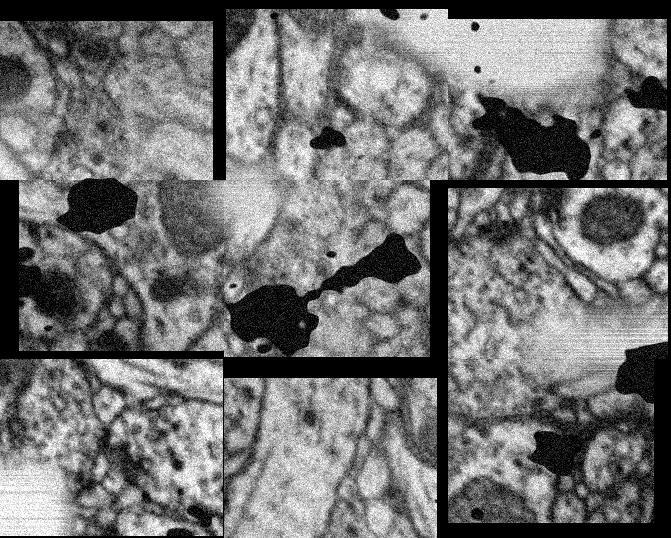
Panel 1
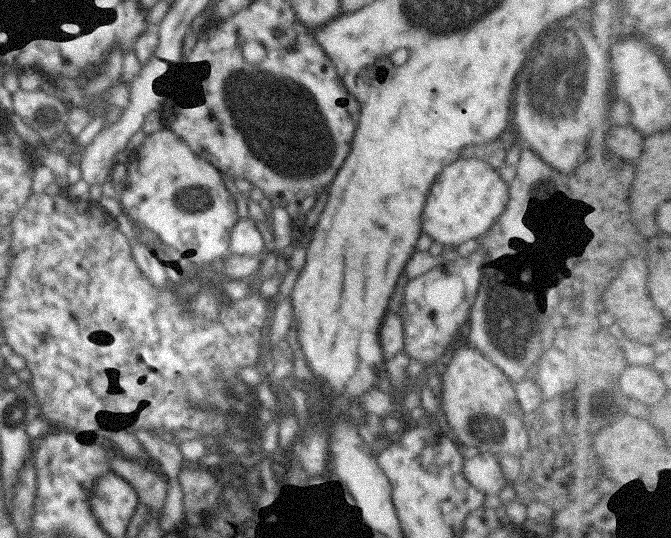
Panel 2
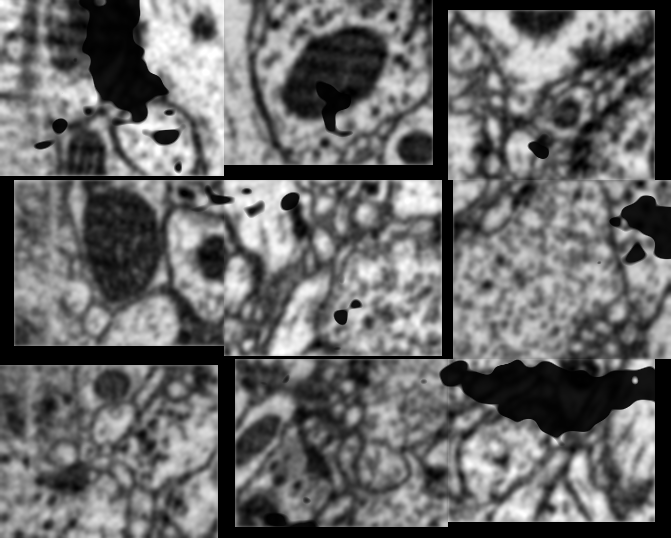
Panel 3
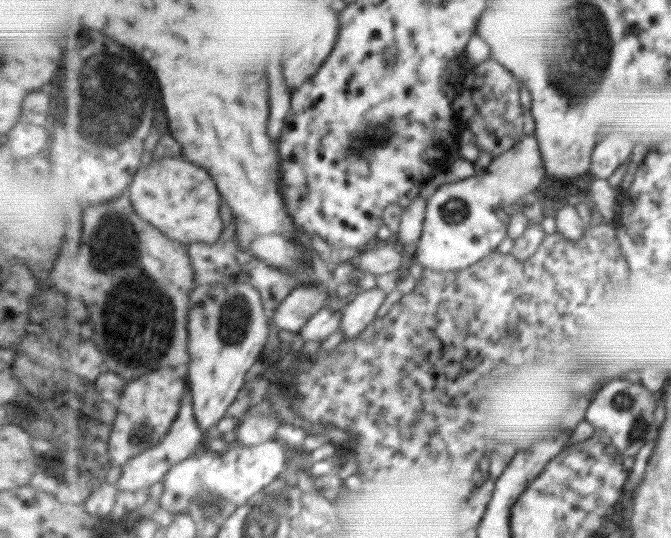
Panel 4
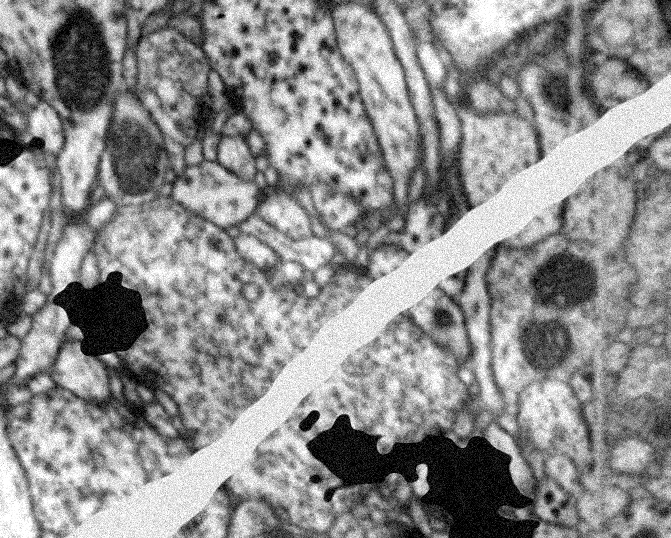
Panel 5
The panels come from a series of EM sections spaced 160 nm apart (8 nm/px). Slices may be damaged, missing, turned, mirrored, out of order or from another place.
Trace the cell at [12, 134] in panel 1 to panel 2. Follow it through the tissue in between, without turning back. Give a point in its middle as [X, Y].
[484, 471]

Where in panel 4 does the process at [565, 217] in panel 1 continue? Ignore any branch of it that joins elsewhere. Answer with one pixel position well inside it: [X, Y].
[459, 227]

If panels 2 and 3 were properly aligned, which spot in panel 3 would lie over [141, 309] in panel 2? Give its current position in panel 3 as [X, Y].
[491, 281]

